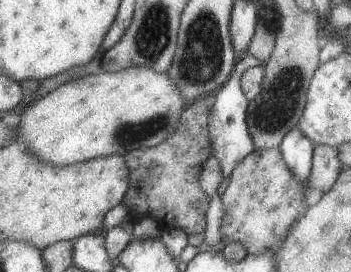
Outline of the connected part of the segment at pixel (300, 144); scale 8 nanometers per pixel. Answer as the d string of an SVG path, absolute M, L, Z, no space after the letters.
M296 128L285 133L278 148L282 154L284 164L288 166L290 174L296 178L298 184L304 184L311 173L313 144Z

